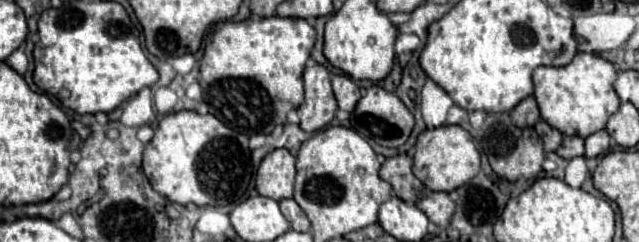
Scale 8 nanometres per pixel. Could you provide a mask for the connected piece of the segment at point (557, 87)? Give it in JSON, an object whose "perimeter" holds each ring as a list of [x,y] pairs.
{"perimeter":[[[578,53],[566,67],[538,67],[534,71],[534,97],[540,107],[540,117],[550,123],[562,135],[588,135],[602,131],[606,121],[620,107],[620,99],[614,91],[616,69],[600,55]]]}

